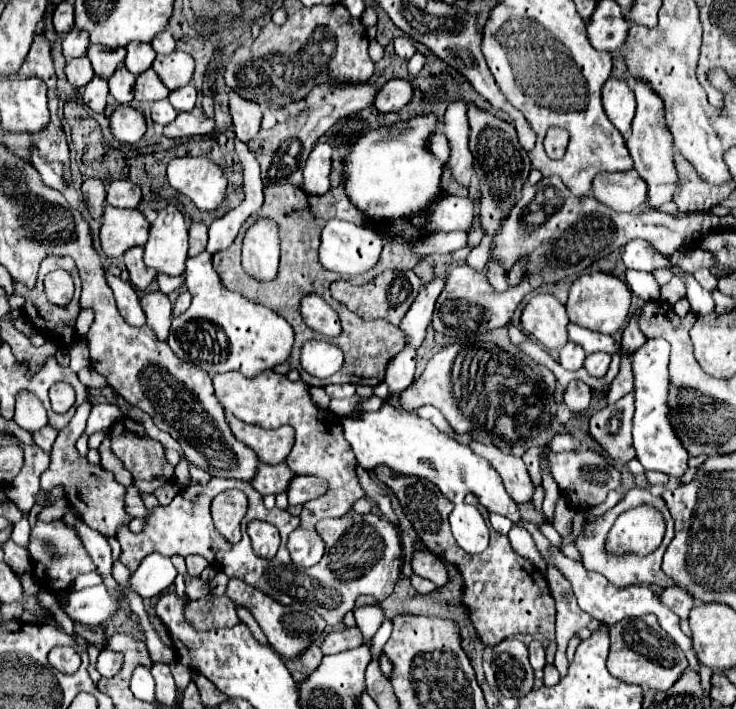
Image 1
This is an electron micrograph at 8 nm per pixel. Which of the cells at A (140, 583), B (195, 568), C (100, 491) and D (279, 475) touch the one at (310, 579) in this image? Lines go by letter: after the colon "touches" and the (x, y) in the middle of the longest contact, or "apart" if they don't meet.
A: touches (149, 554)
B: touches (199, 556)
C: touches (124, 504)
D: touches (255, 489)

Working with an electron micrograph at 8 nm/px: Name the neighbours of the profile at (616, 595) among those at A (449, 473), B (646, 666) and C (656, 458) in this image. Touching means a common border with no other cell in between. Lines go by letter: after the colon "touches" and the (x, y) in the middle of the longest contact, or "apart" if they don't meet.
A: touches (533, 540)
B: touches (661, 628)
C: apart

